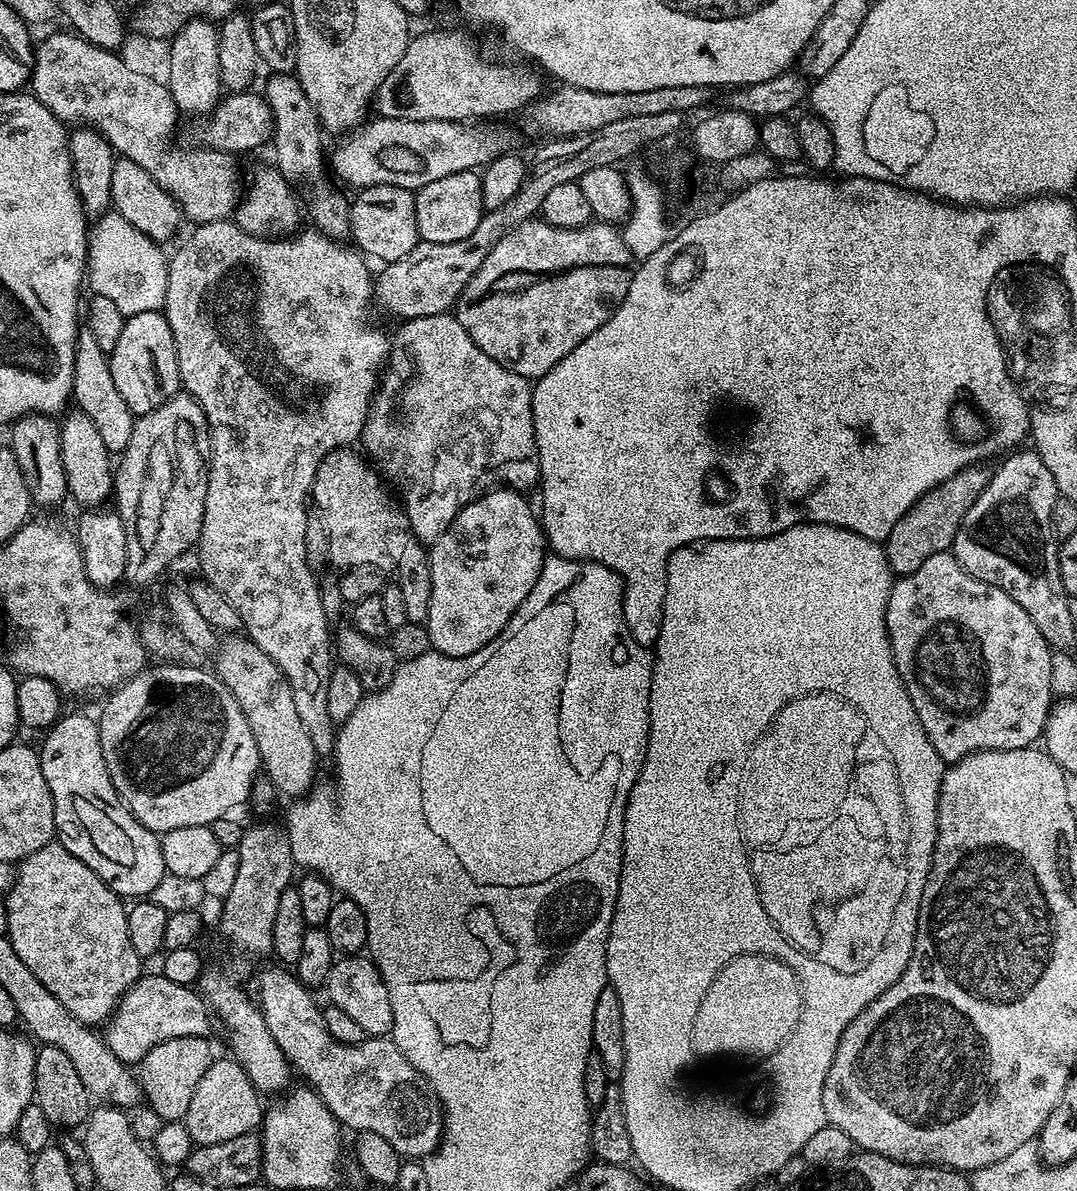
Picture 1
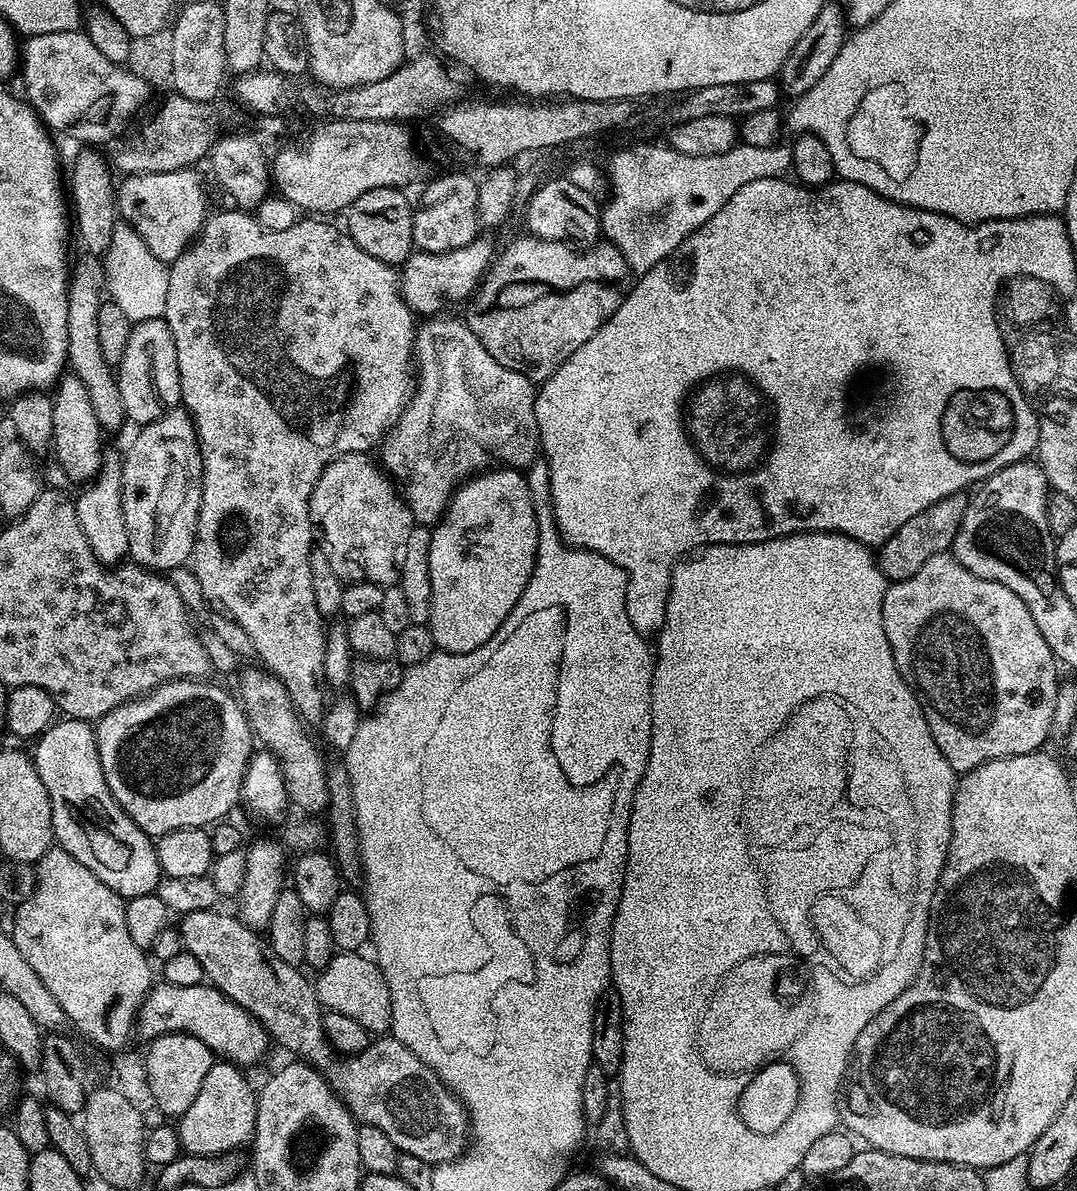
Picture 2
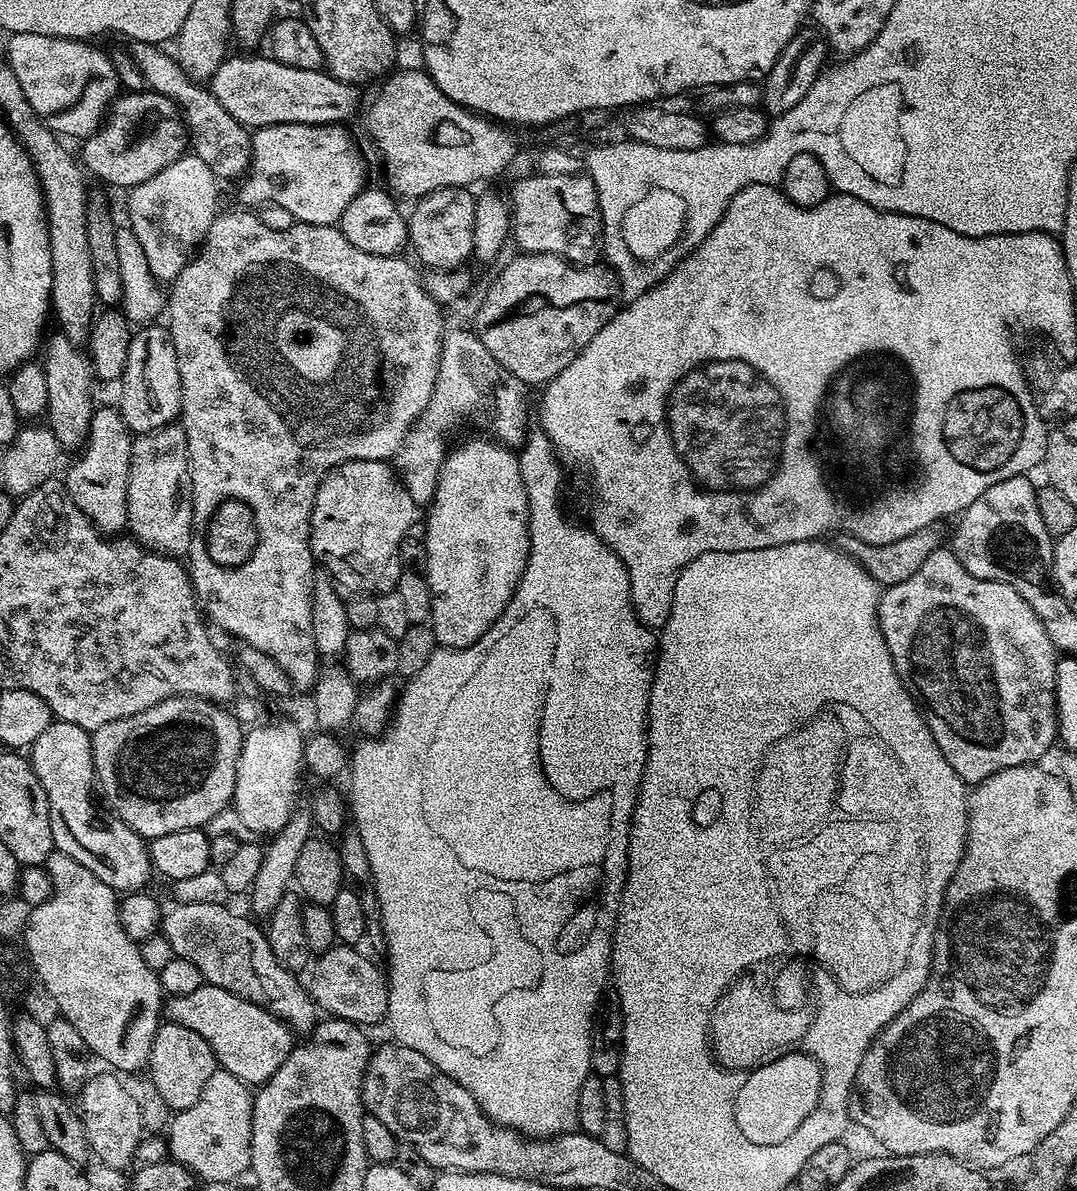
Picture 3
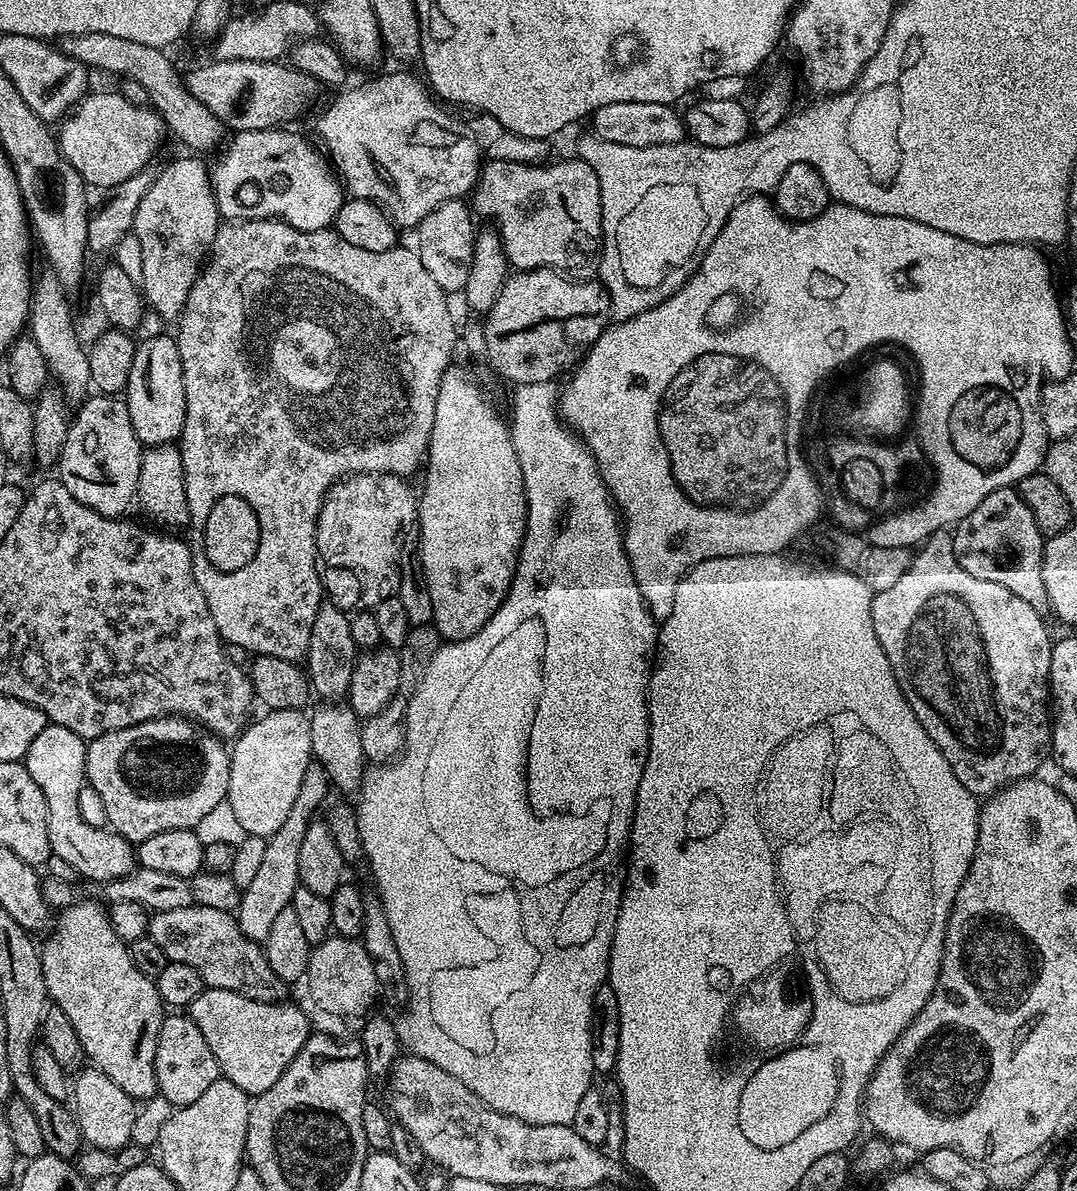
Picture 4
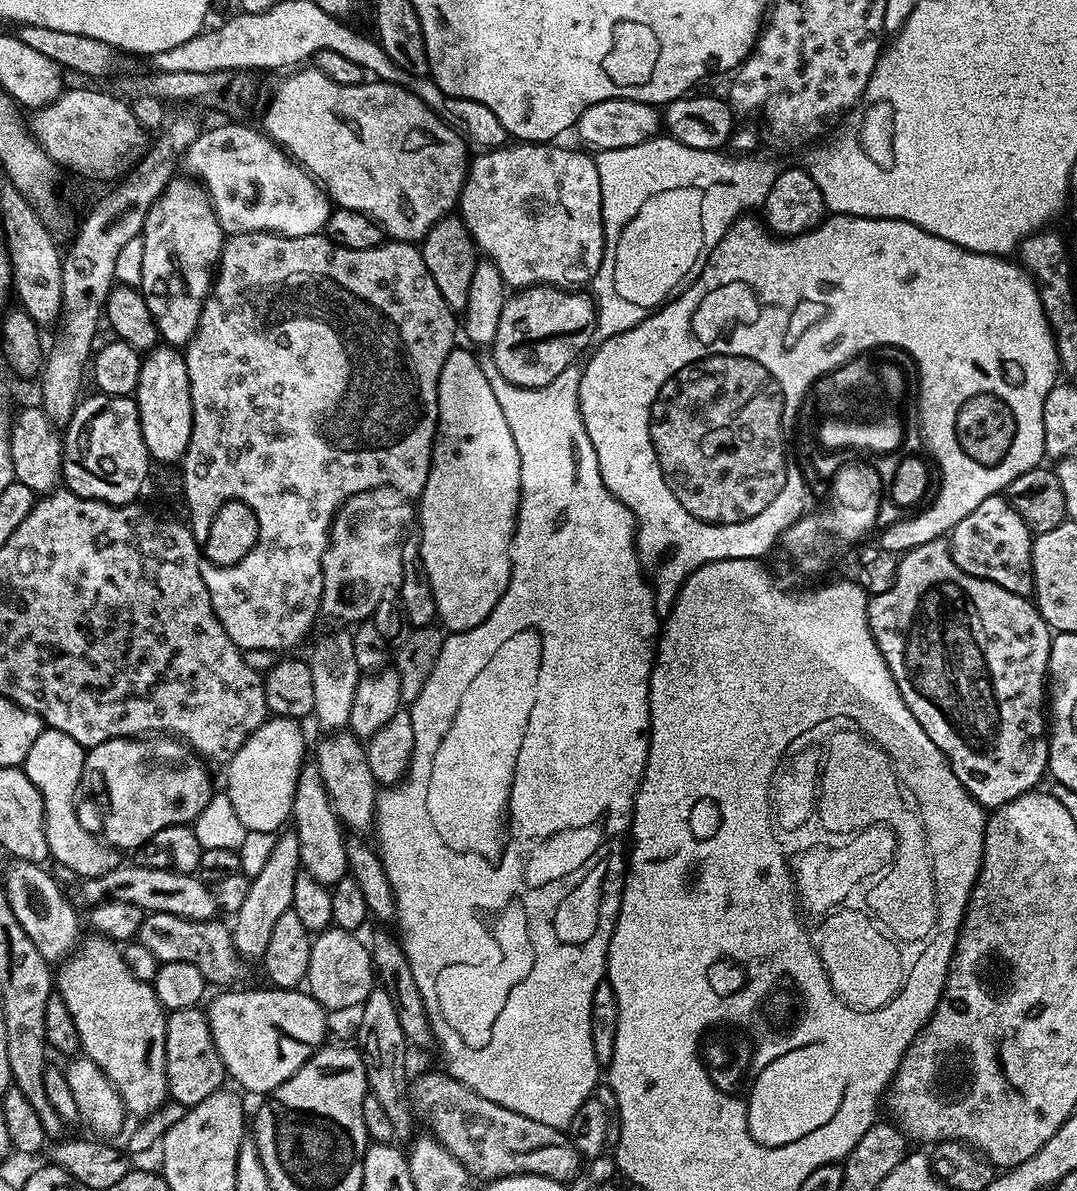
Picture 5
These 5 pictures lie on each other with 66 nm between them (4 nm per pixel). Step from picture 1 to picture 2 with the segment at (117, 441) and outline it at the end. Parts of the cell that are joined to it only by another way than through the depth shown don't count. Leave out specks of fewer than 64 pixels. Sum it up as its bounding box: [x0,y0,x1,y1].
[68,260,126,433]

